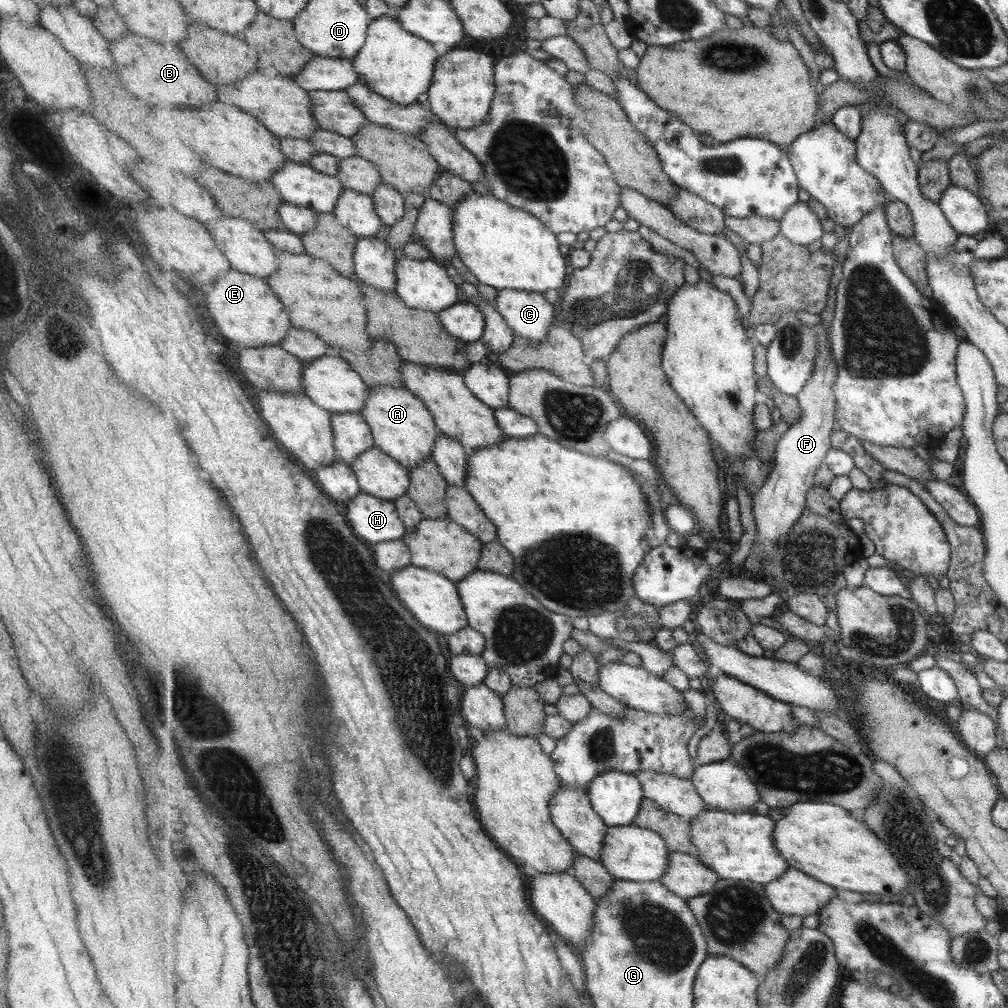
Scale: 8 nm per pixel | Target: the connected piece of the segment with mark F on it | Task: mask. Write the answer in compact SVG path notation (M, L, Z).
M821 323L813 327L818 340L819 352L814 358L814 371L806 387L796 396L799 399L802 415L799 422L790 425L789 432L777 445L773 456L773 467L767 473L765 486L754 497L754 512L750 515L753 524L759 528L759 544L763 544L763 556L775 550L777 541L791 530L796 520L802 517L807 508L807 490L815 486L815 475L824 464L832 449L831 435L838 429L838 398L835 385L839 378L839 365L834 355L832 328L828 331Z

